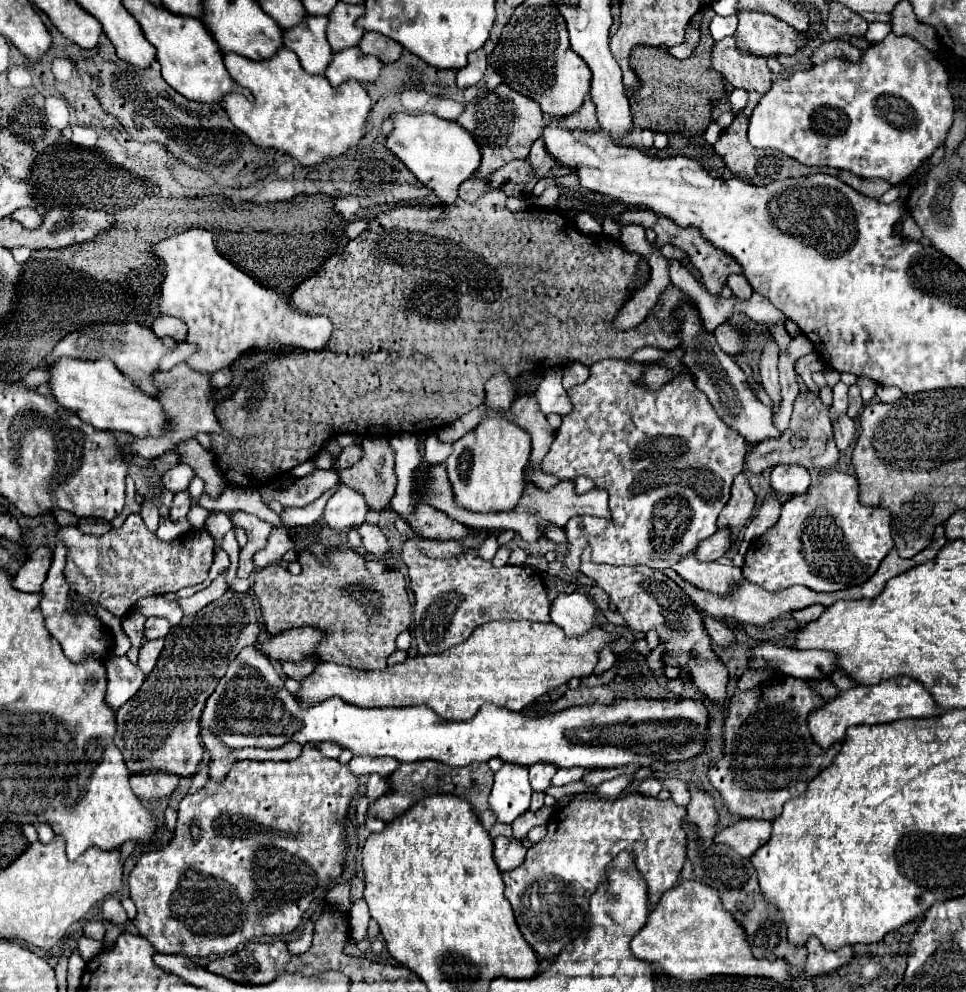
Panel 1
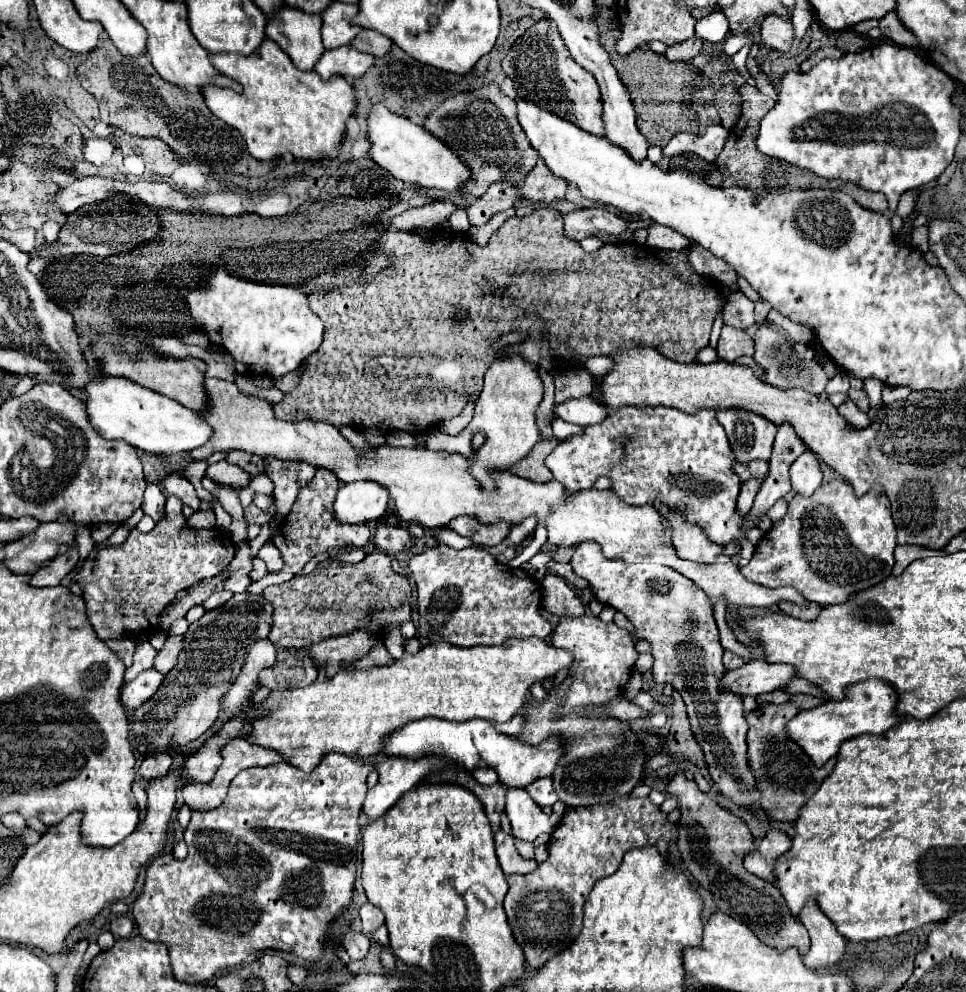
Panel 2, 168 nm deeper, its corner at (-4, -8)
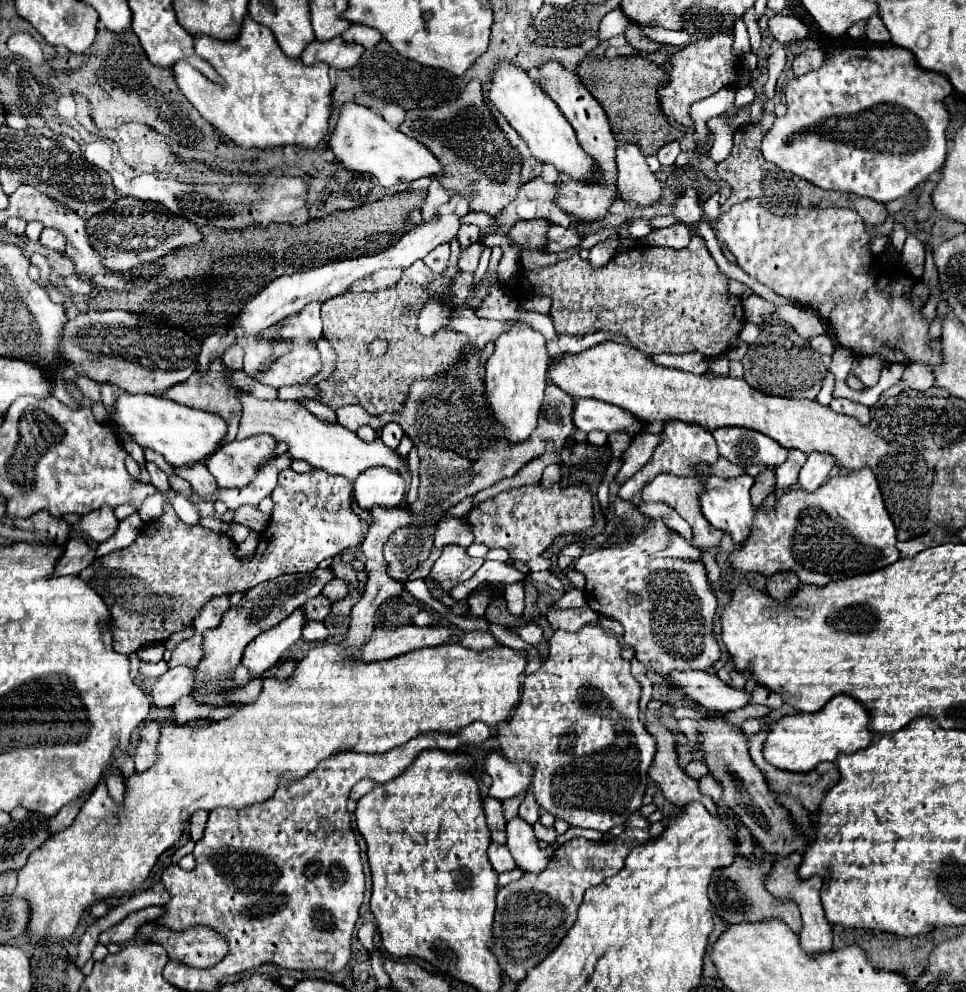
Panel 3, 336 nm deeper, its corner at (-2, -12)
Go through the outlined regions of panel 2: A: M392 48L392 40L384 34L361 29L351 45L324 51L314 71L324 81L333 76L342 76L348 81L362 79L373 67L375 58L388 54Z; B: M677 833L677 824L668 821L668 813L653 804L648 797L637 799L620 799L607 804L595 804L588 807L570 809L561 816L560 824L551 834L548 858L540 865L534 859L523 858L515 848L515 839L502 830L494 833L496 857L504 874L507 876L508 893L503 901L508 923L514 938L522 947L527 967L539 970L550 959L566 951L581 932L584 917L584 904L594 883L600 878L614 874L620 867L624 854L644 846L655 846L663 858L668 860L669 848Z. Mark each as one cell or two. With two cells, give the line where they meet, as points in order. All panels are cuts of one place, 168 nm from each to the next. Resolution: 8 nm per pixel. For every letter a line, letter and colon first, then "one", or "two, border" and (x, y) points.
A: two, border (350, 47), (363, 52), (375, 57)
B: two, border (539, 865), (530, 873), (512, 873), (507, 877)

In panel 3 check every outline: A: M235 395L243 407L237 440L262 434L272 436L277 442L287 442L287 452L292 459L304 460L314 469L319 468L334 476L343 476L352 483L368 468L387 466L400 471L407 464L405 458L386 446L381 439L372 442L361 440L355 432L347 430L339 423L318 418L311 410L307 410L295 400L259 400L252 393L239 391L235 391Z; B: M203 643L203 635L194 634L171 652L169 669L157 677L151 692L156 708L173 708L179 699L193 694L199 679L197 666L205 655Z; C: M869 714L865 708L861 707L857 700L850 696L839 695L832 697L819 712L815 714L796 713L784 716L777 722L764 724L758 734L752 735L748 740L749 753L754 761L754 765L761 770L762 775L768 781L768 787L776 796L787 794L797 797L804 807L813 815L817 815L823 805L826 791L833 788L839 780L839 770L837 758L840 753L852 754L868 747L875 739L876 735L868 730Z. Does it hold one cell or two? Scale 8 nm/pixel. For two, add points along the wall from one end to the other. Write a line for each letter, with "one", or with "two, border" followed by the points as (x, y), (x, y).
A: one
B: two, border (169, 668), (175, 665), (187, 665), (196, 669)
C: two, border (768, 725), (762, 754), (775, 767), (791, 772), (805, 771), (821, 761), (835, 762)

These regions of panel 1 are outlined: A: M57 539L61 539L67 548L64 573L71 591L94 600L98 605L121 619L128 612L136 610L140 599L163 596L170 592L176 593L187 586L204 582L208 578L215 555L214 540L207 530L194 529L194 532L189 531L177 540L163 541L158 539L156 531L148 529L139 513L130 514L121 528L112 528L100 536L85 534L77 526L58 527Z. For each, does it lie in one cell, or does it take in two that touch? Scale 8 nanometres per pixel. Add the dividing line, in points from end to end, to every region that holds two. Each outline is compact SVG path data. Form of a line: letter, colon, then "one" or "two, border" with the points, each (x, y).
A: one

